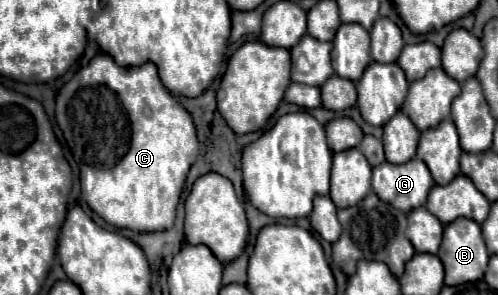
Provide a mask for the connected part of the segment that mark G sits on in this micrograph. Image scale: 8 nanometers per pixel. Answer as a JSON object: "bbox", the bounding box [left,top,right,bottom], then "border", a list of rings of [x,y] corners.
{"bbox":[372,158,434,212],"border":[[[412,158],[406,164],[384,162],[372,170],[372,190],[376,196],[402,212],[424,206],[432,186],[434,180],[428,166],[418,158]]]}

